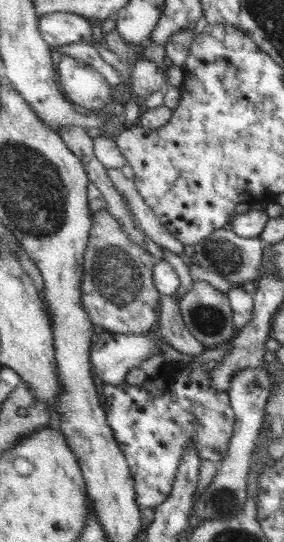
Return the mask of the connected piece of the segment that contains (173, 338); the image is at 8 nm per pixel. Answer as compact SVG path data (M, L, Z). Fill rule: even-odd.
M165 298L159 304L157 328L160 337L179 353L197 356L203 347L185 327L177 301Z

